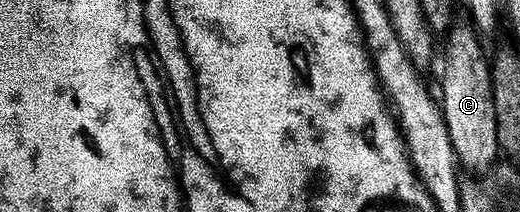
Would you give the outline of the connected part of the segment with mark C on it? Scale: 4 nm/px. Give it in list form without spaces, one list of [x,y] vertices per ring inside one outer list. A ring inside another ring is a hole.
[[[469,22],[454,23],[449,29],[444,37],[445,69],[441,72],[441,96],[439,92],[441,117],[451,138],[453,153],[457,155],[460,167],[470,168],[473,174],[484,173],[499,160],[491,60],[487,52],[485,56],[480,38],[478,29]]]

